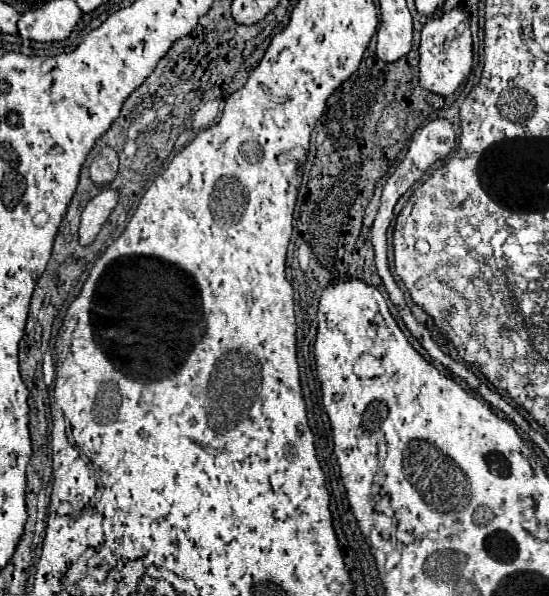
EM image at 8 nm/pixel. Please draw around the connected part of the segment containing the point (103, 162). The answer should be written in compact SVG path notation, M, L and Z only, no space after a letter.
M103 148L91 162L89 174L91 174L91 182L95 186L107 186L109 182L113 182L113 178L117 176L119 170L119 158L117 152L113 148Z

